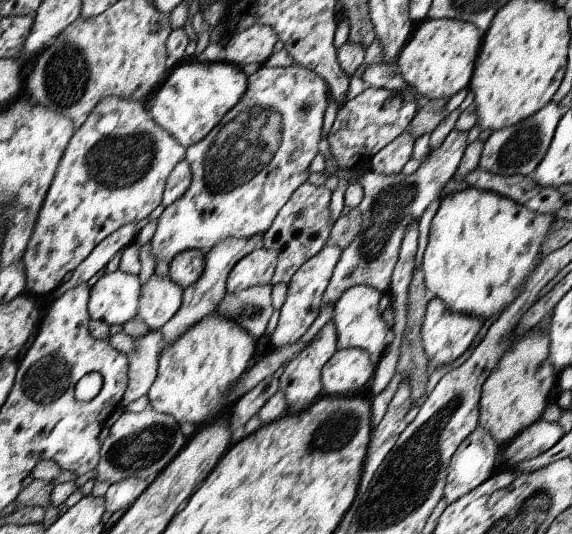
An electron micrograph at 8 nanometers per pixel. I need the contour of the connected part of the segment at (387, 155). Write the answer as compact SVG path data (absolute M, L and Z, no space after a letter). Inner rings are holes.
M404 131L371 158L371 170L383 175L400 173L412 158L414 142L412 133Z

